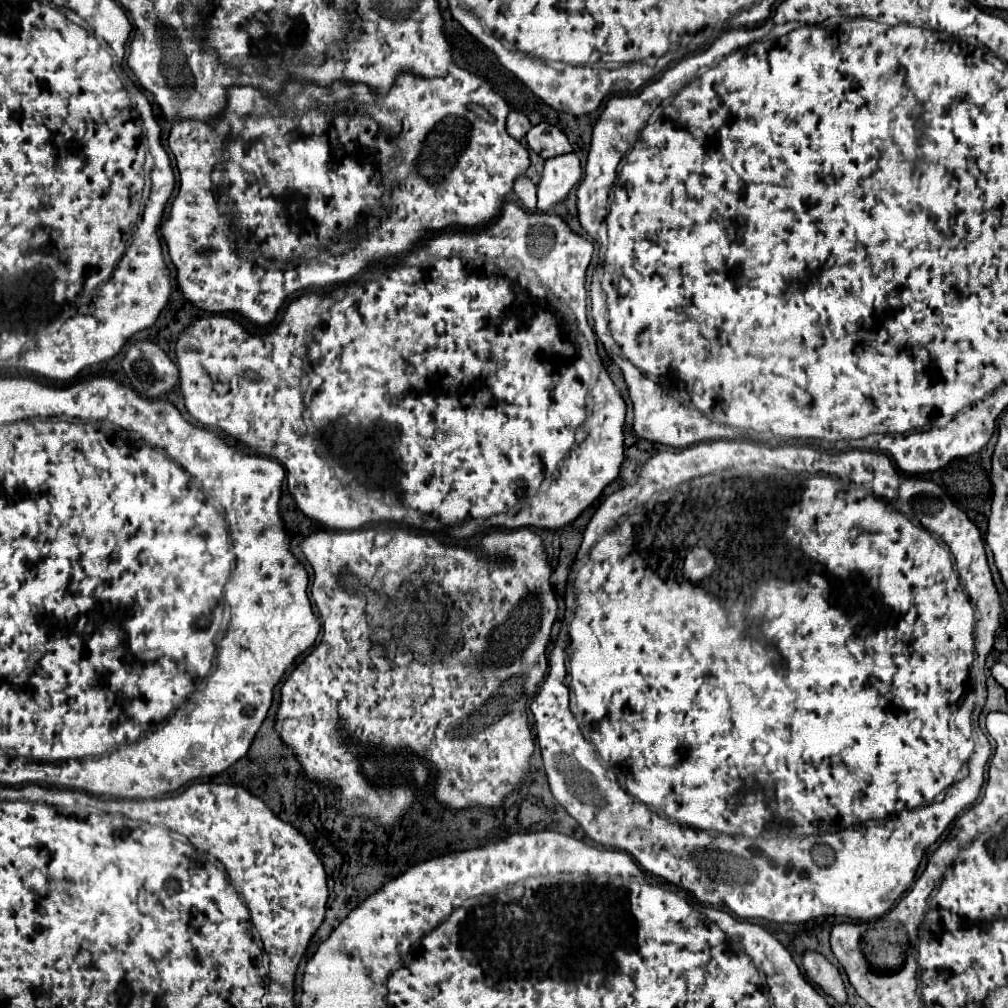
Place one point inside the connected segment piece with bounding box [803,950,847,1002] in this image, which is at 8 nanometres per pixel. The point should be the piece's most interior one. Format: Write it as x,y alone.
818,969

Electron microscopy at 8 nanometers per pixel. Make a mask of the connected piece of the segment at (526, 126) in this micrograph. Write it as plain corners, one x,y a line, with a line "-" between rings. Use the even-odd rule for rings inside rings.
511,112
507,118
507,132
515,138
515,140
523,140
525,134
531,130
531,122
525,114
521,112

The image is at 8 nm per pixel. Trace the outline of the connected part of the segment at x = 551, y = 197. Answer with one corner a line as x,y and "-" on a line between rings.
573,152
547,160
541,182
537,186
537,198
539,198
537,208
541,212
547,212
555,204
563,202
569,190
579,182
579,178
581,178
581,164

